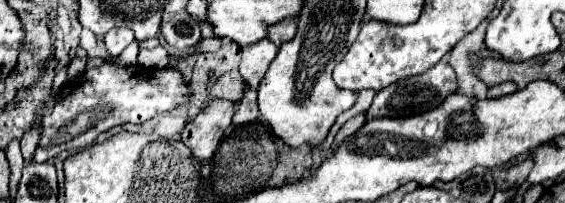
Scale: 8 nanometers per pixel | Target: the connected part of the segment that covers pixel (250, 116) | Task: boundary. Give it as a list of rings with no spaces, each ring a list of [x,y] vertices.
[[[247,89],[243,99],[237,103],[237,113],[233,115],[233,127],[247,125],[259,119],[259,105],[257,105],[257,93],[253,89]]]

